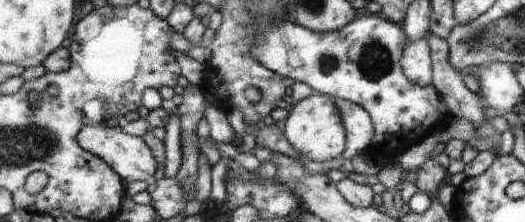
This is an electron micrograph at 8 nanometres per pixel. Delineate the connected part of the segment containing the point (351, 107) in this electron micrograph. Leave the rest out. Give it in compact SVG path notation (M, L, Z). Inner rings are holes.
M332 98L340 110L345 130L347 131L347 144L341 157L351 160L355 156L367 153L373 138L373 122L367 112L358 104L342 98Z

